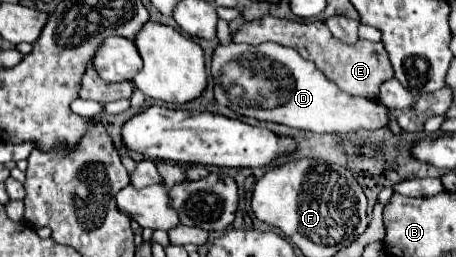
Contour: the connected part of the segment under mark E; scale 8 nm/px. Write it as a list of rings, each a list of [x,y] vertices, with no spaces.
[[[260,17],[254,21],[244,21],[244,25],[238,27],[238,31],[232,35],[234,43],[250,43],[260,45],[266,41],[292,47],[302,57],[314,61],[318,69],[334,81],[342,91],[350,95],[360,95],[366,99],[378,99],[380,83],[392,77],[392,65],[388,61],[388,53],[384,53],[382,43],[372,43],[366,39],[358,39],[354,45],[346,45],[340,39],[336,39],[324,21],[312,21],[312,23],[296,23],[288,19],[276,19],[276,17]]]

